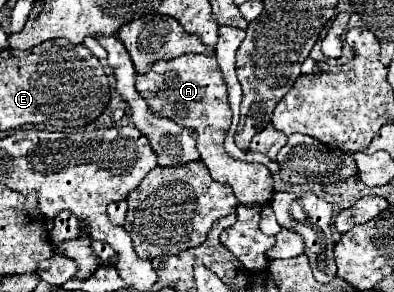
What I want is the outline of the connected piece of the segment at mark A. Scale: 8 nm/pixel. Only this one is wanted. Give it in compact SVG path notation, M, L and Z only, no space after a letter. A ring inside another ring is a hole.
M184 54L168 62L156 62L150 72L136 76L136 90L148 100L150 108L174 120L180 126L190 126L198 134L198 150L202 162L208 166L210 176L220 184L226 184L234 190L234 196L242 206L264 206L274 192L272 176L268 176L268 168L264 164L248 164L240 160L232 160L224 152L224 136L230 128L230 106L228 94L222 84L220 68L214 56L204 54Z

